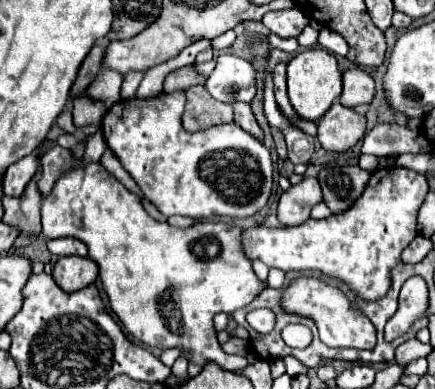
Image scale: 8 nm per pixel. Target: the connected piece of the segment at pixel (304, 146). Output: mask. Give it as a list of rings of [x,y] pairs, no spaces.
[[[285,117],[273,119],[273,121],[269,121],[269,125],[277,127],[285,135],[287,157],[291,163],[297,165],[297,163],[309,163],[311,161],[313,145],[315,145],[315,139],[311,135],[305,135],[301,129],[289,125],[289,121]]]

